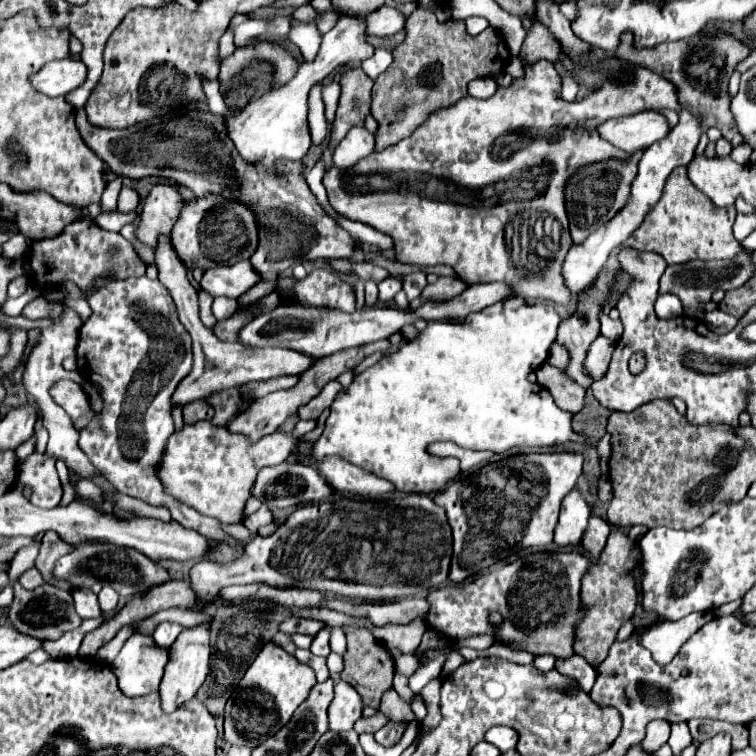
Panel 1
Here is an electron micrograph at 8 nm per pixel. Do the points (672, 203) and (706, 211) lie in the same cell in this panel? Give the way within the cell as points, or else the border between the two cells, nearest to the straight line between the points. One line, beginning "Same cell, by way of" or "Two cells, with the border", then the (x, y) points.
Same cell, by way of (689, 210)

